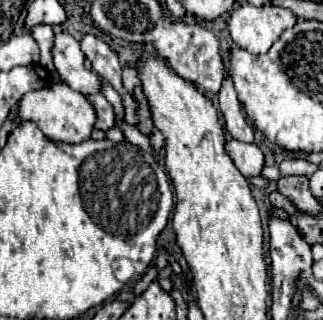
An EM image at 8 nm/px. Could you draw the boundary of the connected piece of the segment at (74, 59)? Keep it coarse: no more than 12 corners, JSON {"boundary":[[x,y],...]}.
{"boundary":[[69,33],[55,35],[53,65],[79,93],[97,93],[95,71]]}

